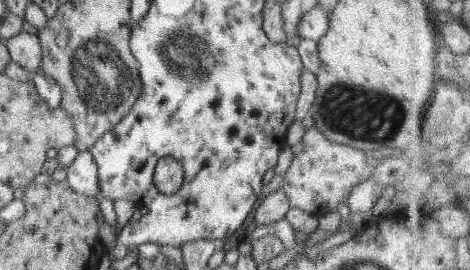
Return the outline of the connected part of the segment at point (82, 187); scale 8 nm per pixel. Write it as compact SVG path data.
M88 150L79 151L75 161L64 168L64 172L67 184L75 193L93 198L101 193L98 168Z

